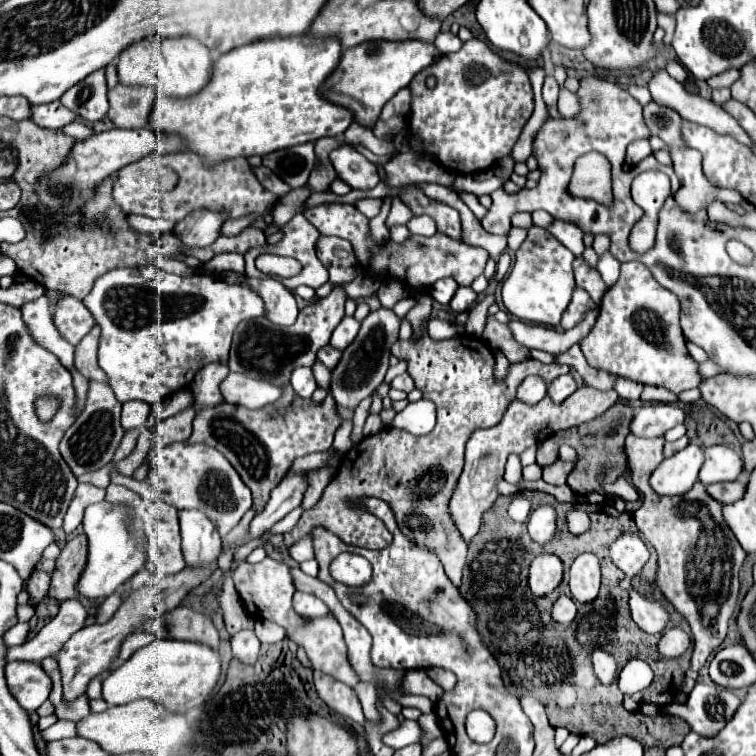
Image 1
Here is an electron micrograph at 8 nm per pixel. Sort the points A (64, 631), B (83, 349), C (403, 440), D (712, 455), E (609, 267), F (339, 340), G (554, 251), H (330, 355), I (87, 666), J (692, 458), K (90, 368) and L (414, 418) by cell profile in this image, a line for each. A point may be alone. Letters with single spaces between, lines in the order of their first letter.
A
B K
C
D
E
F
G
H
I
J
L

